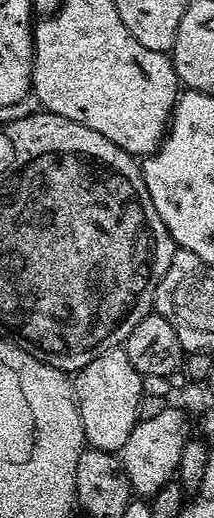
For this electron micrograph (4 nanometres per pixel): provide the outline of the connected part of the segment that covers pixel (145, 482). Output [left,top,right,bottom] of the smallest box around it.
[120,405,187,497]

